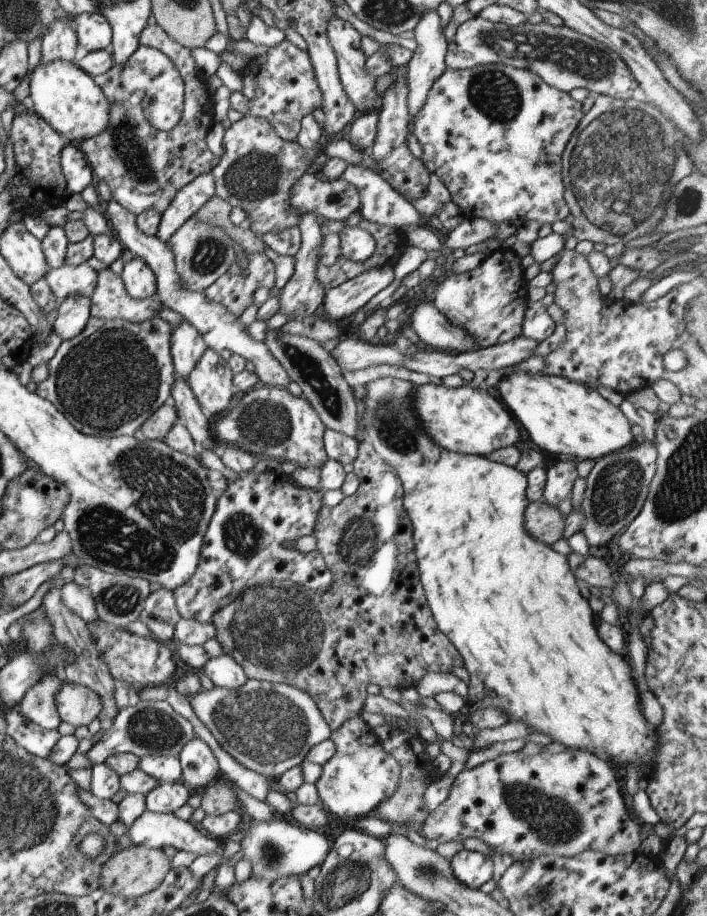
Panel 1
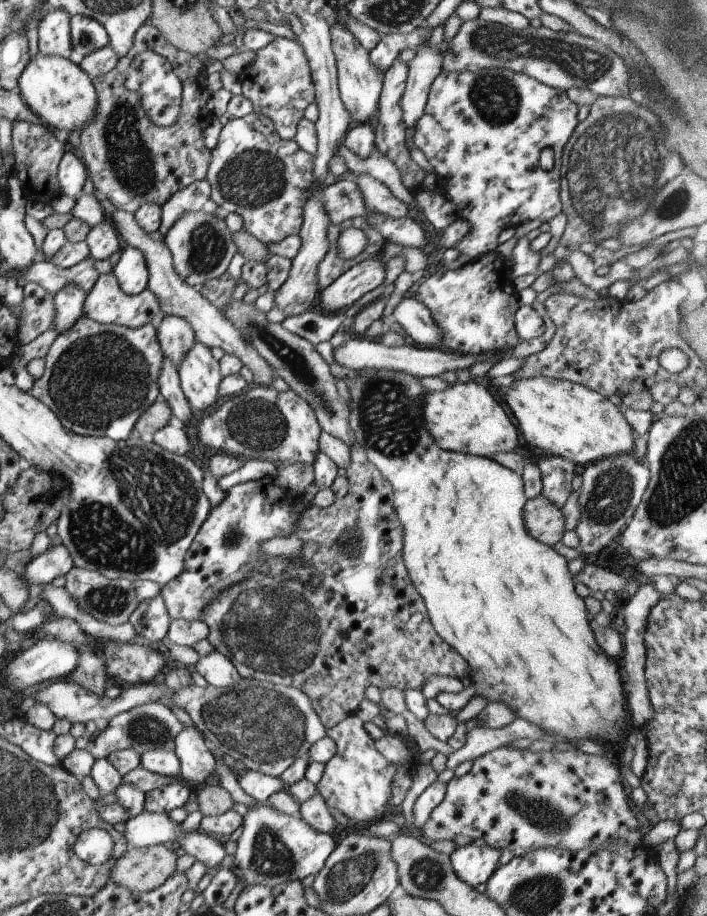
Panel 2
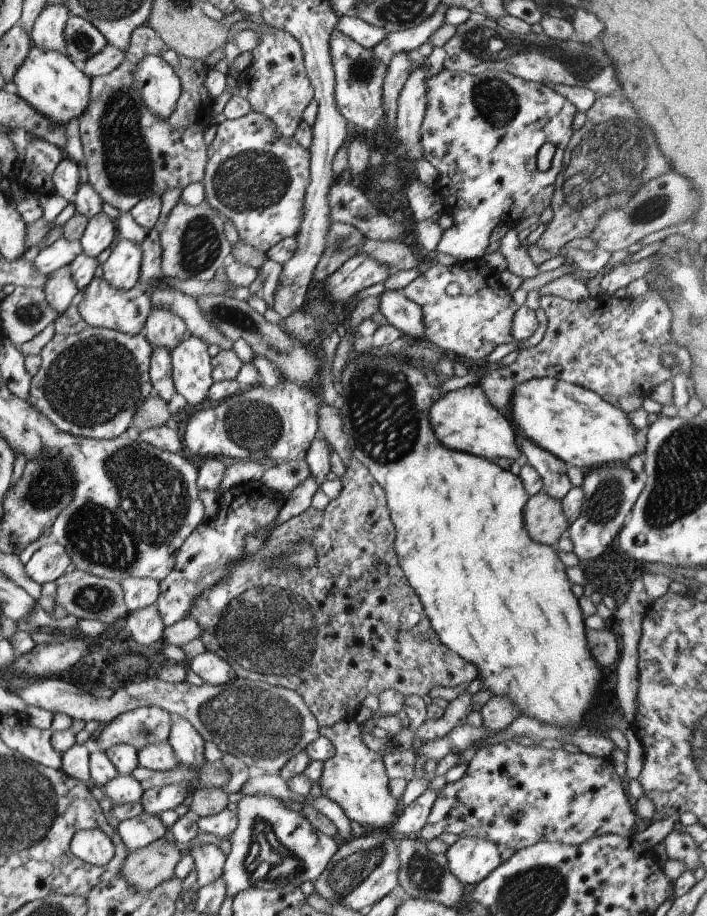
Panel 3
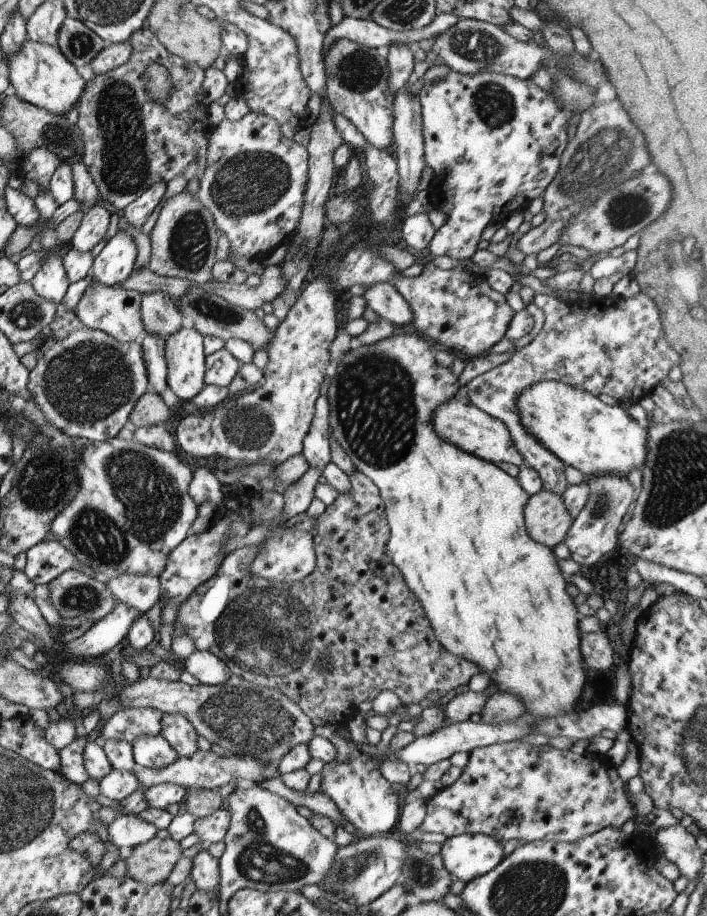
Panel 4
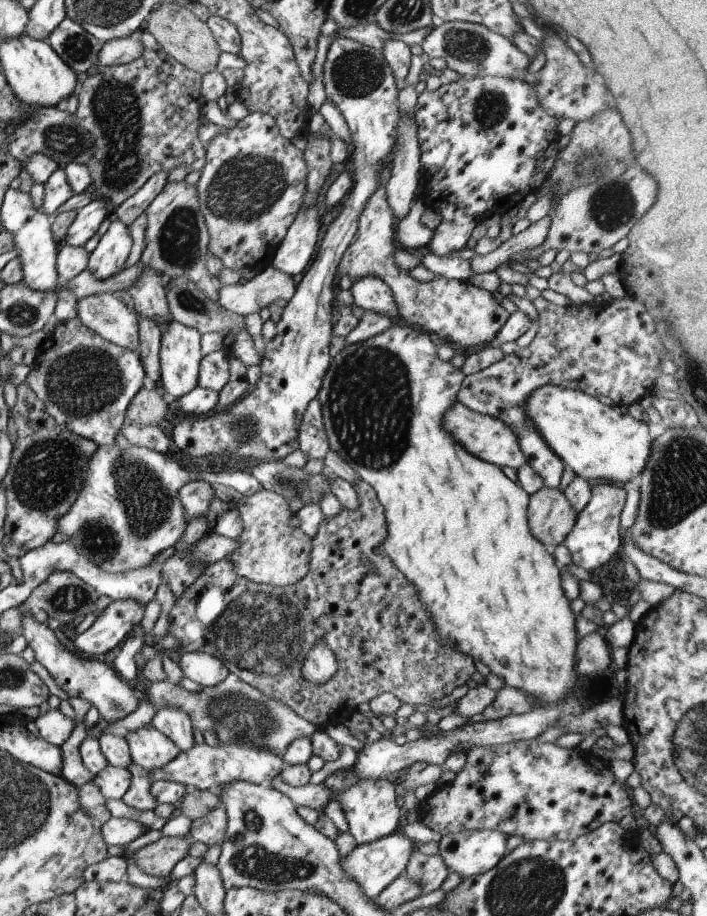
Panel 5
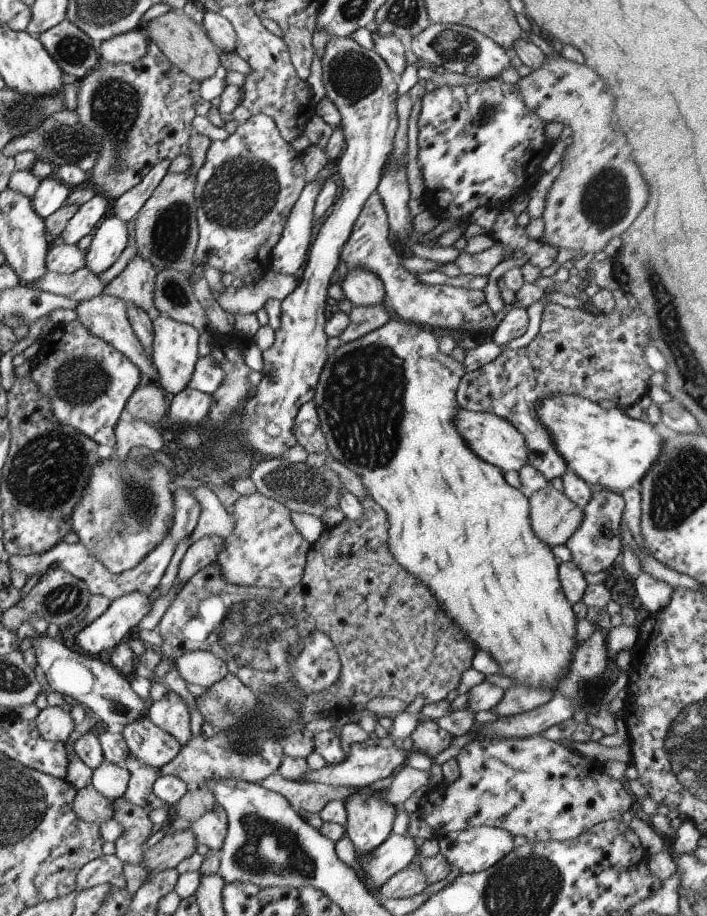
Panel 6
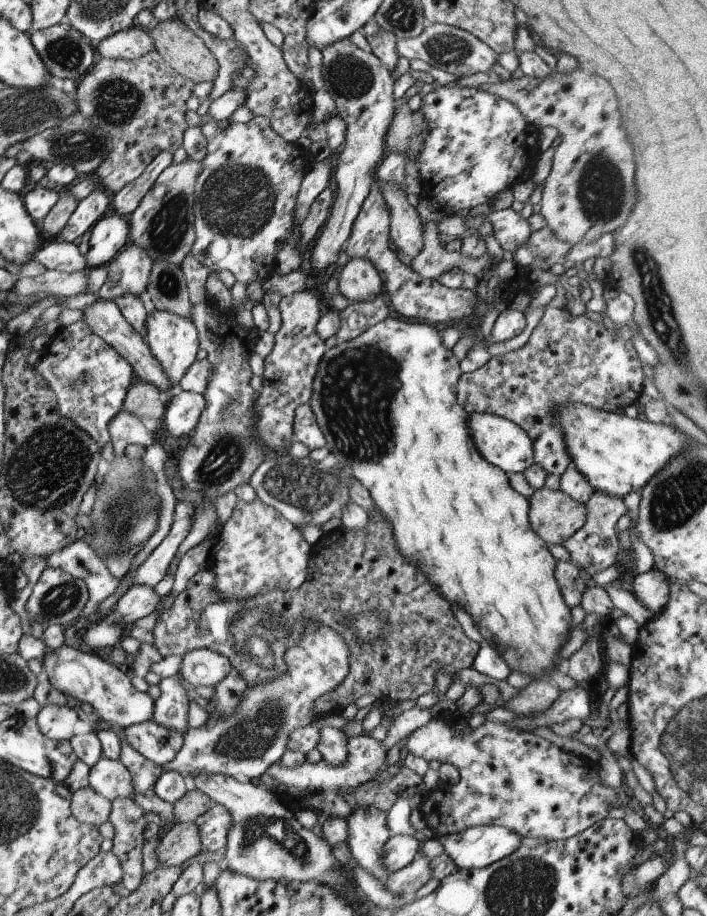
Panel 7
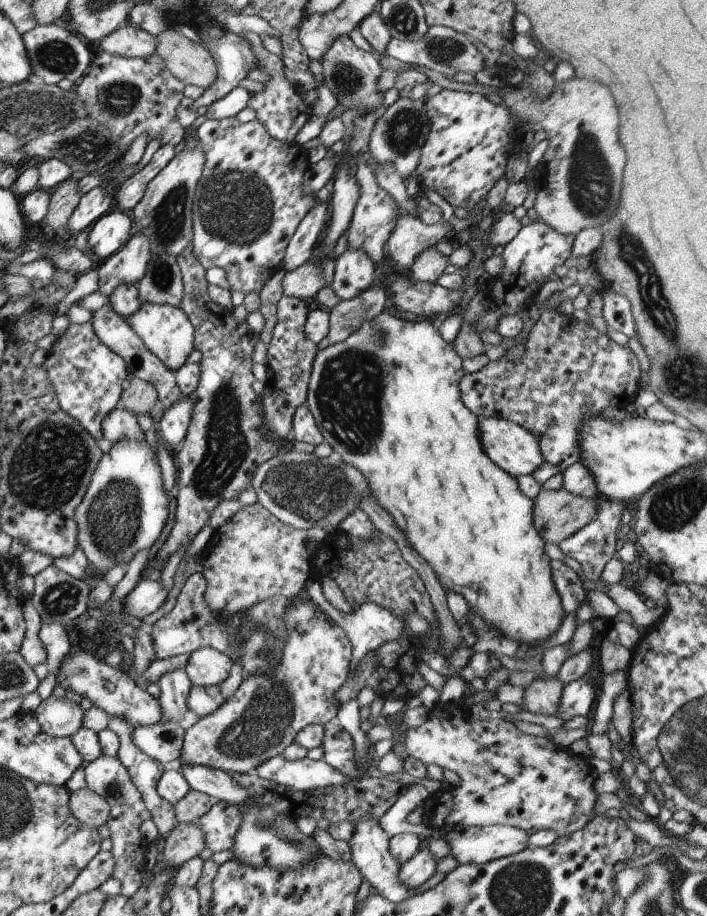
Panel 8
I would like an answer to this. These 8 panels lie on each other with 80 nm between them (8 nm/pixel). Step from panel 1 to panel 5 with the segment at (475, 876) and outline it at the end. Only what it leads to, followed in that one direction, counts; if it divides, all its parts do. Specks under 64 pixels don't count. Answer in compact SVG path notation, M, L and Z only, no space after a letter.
M459 831L455 834L442 835L438 842L438 855L449 872L453 871L464 879L493 868L505 854L506 839L507 837L499 831Z

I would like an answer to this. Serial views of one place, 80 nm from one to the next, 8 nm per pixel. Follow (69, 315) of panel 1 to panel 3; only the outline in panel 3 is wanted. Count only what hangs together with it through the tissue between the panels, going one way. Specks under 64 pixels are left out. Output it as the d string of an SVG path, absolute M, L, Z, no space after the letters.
M61 267L45 275L41 288L44 290L45 300L58 316L79 298L78 288L67 267Z

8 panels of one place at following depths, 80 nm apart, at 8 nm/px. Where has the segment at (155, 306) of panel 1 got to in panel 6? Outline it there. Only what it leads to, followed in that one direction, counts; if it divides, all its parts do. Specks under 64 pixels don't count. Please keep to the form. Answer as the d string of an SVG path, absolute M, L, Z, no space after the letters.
M106 295L91 297L90 299L79 301L75 308L76 319L93 335L107 344L110 344L115 350L125 355L137 368L139 369L142 382L155 382L157 381L157 374L155 367L152 365L149 354L144 351L139 340L135 336L131 325L129 324L126 304L120 298Z

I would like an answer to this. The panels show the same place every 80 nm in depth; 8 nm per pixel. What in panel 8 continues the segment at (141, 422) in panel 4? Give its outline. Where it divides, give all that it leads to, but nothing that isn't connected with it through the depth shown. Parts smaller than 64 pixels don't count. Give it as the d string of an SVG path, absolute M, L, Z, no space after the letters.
M131 376L125 383L121 394L123 408L132 412L134 415L149 414L157 400L158 394L152 384L140 381Z

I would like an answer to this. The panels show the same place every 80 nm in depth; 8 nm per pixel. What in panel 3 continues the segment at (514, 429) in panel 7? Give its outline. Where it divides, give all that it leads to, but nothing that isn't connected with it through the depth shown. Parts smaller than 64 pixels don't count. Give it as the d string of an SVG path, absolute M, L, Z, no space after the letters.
M476 383L441 393L429 406L426 419L439 444L452 451L469 452L491 461L496 458L523 459L520 450L515 447L512 424L501 411L492 407L482 388Z

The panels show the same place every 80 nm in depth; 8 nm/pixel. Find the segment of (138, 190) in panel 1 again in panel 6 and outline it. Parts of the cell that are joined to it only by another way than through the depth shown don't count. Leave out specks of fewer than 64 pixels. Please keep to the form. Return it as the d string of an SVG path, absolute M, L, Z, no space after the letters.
M148 40L145 54L139 58L139 60L133 61L132 63L106 63L105 61L99 60L97 65L84 77L76 82L76 108L74 111L77 113L79 124L88 128L93 134L97 134L101 140L101 151L97 155L97 160L93 164L88 174L88 184L91 187L97 186L101 188L101 194L107 198L107 200L115 200L121 193L124 193L127 189L133 188L138 182L141 182L146 172L151 170L154 164L159 163L162 160L172 161L179 154L189 154L187 149L187 140L189 140L190 133L193 132L190 124L195 116L195 110L193 104L199 102L200 94L199 87L200 83L194 78L187 76L183 71L180 71L164 54L156 47L156 44Z

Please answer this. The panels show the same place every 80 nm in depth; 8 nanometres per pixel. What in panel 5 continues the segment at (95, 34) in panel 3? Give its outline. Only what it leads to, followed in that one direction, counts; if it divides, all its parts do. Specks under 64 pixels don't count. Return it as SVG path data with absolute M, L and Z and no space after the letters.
M69 18L61 20L45 42L75 74L87 74L96 68L102 42Z

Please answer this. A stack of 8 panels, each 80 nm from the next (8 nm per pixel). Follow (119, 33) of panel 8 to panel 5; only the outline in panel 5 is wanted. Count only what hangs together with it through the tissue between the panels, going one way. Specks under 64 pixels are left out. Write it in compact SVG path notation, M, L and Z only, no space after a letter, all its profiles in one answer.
M138 33L102 43L99 49L96 68L117 66L135 60L142 51Z

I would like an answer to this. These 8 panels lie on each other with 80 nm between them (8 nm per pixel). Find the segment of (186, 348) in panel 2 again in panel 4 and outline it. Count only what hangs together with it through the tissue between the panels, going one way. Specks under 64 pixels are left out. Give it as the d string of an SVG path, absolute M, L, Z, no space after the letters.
M155 291L154 293L143 294L140 302L140 317L144 326L143 334L157 337L165 342L168 336L175 334L184 324L180 312L176 309L174 302L165 292Z

